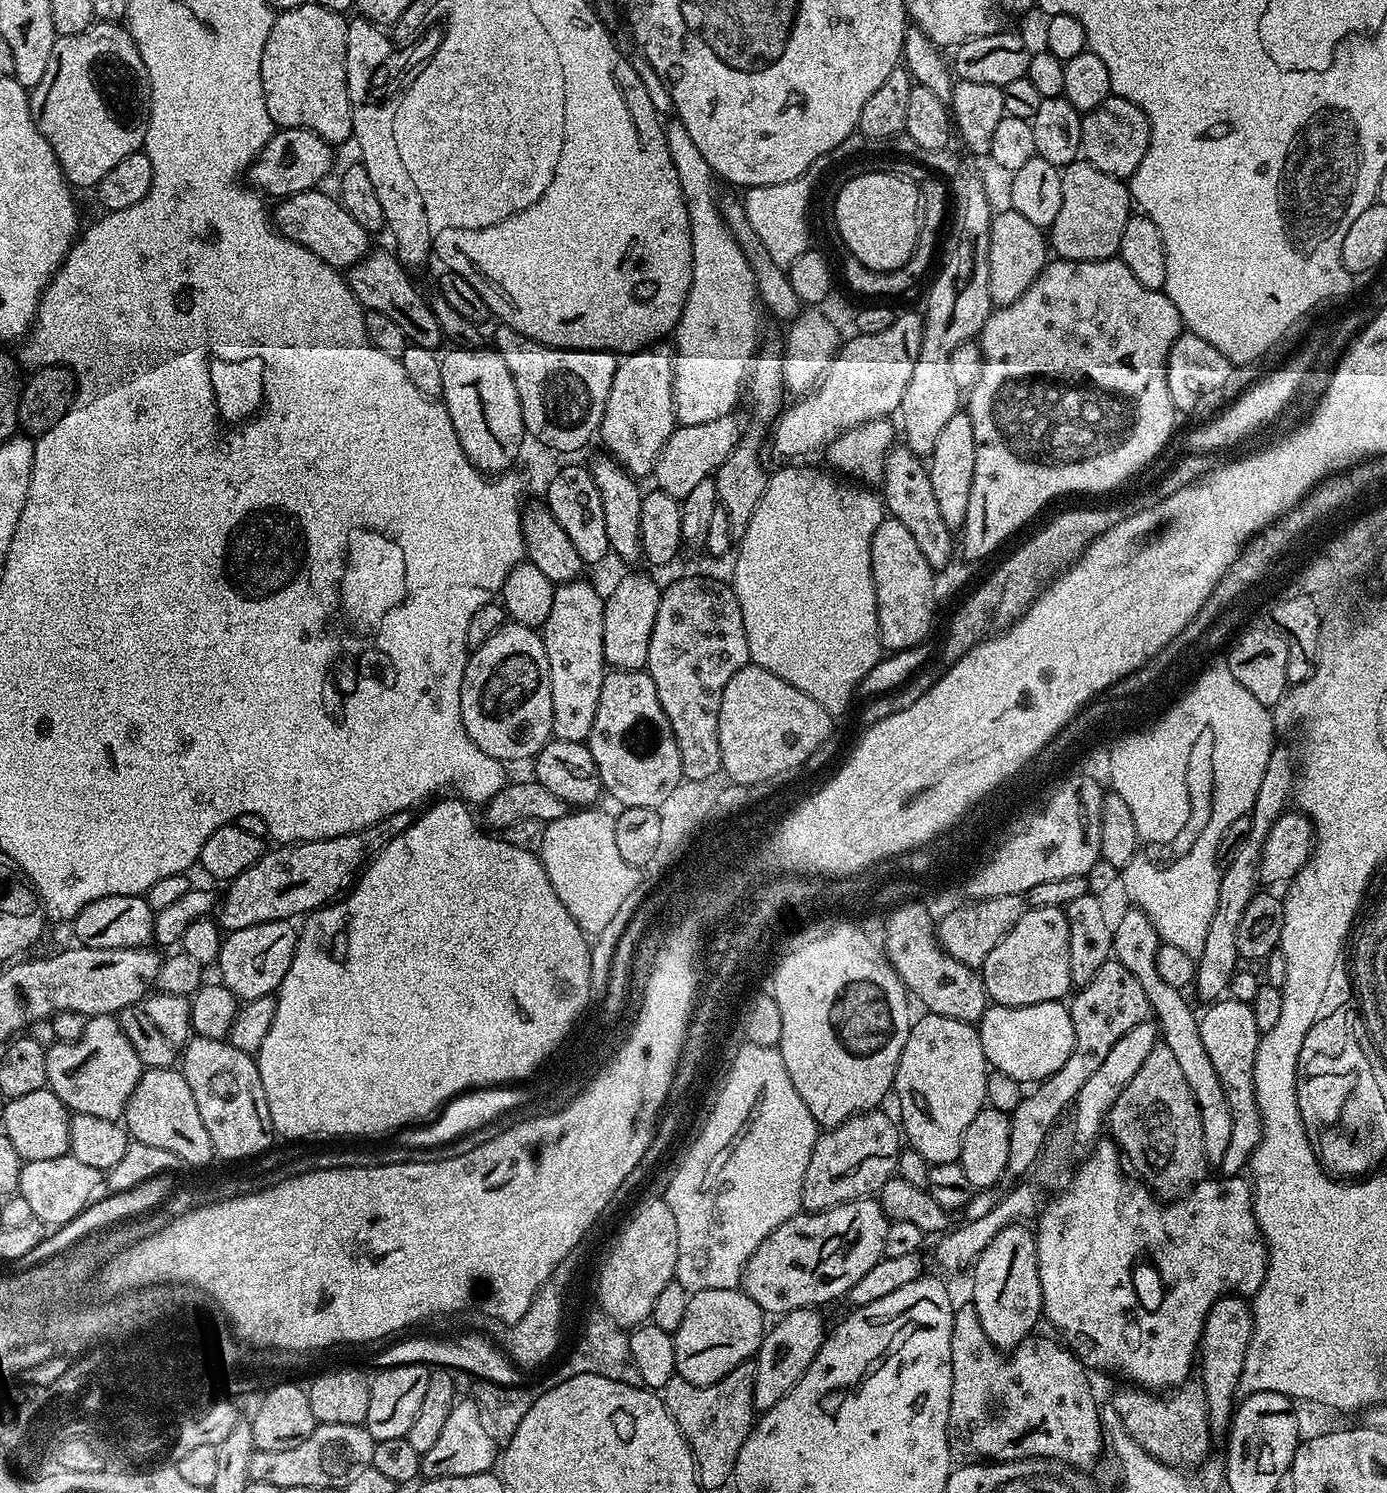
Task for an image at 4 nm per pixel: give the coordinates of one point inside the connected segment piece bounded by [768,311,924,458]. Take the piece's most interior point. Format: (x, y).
(865, 381)

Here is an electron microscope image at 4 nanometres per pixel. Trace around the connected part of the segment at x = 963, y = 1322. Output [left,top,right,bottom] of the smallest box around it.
[948,1302,1102,1470]

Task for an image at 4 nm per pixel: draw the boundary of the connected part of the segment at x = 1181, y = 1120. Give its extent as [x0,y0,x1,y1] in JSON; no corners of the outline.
[1106,1042,1210,1198]

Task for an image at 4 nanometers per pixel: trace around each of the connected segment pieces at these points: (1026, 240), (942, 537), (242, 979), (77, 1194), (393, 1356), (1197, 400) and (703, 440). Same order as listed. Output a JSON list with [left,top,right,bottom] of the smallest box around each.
[[990,210,1050,308],[882,446,954,570],[219,920,298,1002],[18,1154,103,1227],[374,1334,521,1386],[1166,330,1258,417],[652,412,742,500]]

